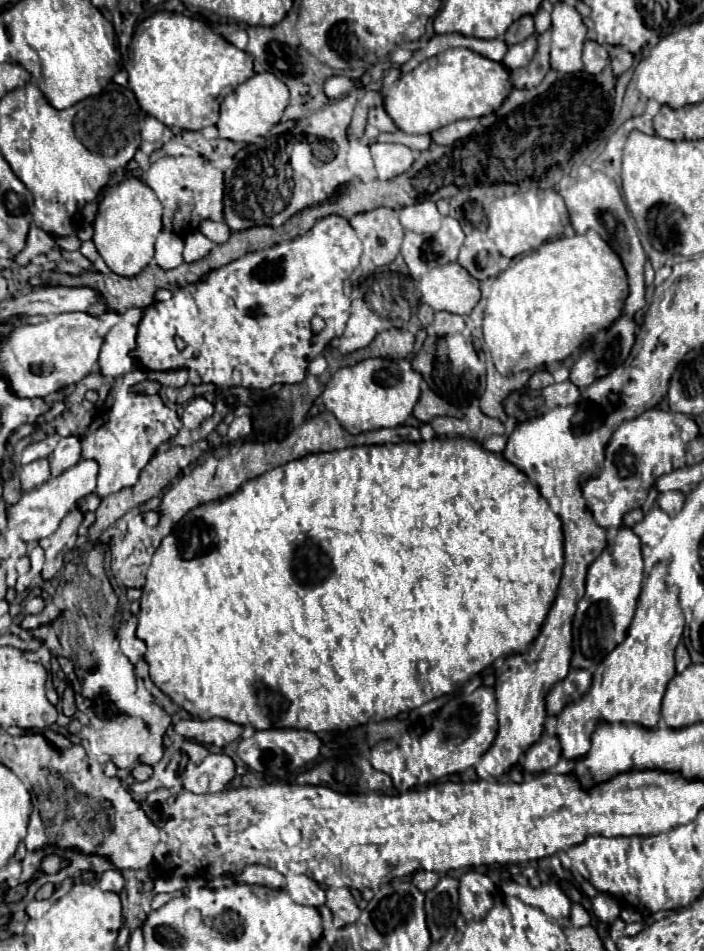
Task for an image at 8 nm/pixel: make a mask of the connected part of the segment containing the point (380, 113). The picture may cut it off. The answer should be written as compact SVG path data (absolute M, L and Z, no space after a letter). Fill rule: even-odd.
M373 107L373 109L369 111L369 123L371 123L373 127L377 127L379 131L383 131L383 133L393 133L393 131L395 131L393 121L389 119L389 115L387 115L381 107Z

